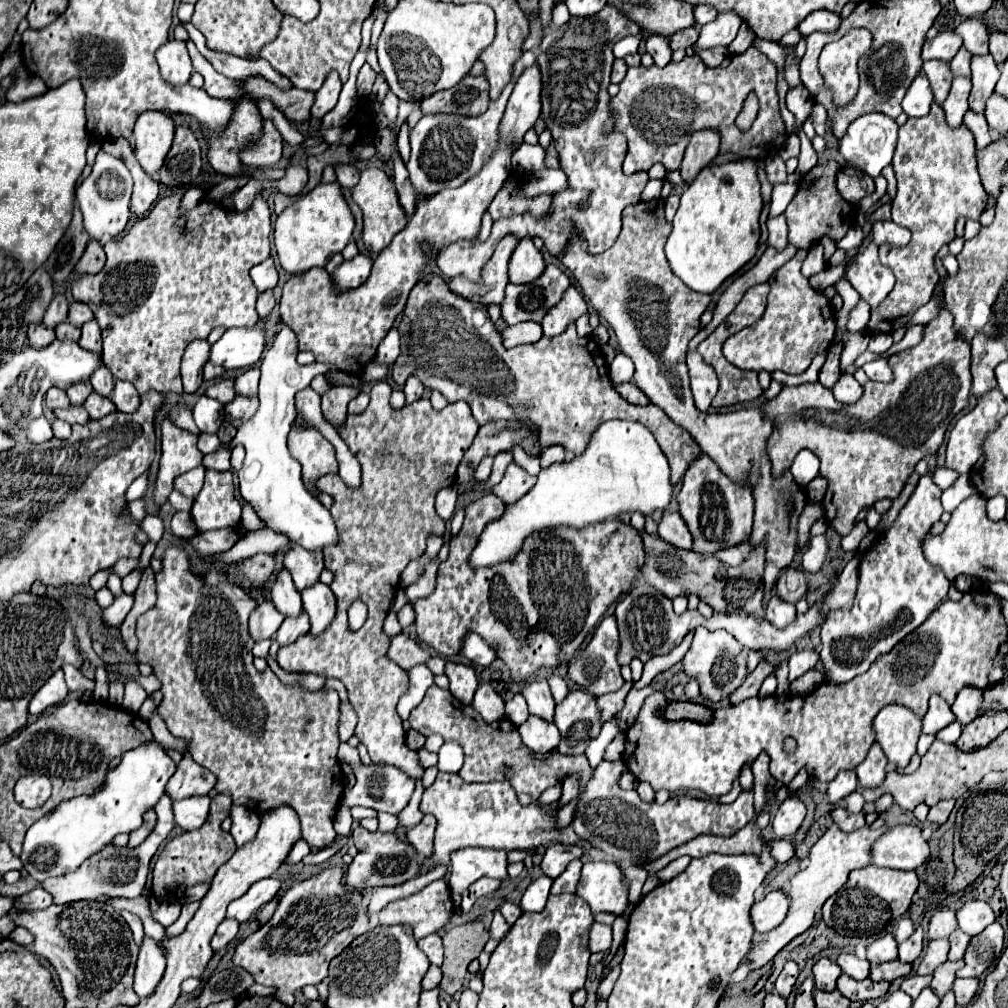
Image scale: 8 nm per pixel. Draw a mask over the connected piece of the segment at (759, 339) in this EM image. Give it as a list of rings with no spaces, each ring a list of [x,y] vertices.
[[[797,250],[797,254],[783,264],[773,276],[769,278],[769,300],[765,314],[753,326],[743,328],[741,332],[733,334],[723,344],[723,354],[731,364],[743,370],[783,370],[789,374],[801,374],[809,368],[811,360],[829,350],[835,340],[835,316],[831,310],[829,300],[813,290],[807,278],[801,276],[801,264],[807,256],[807,250]]]

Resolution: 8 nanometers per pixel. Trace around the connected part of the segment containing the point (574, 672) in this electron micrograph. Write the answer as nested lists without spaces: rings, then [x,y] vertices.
[[[605,616],[601,620],[601,624],[597,626],[591,642],[587,644],[587,648],[583,650],[583,658],[577,658],[571,666],[569,666],[569,678],[573,682],[577,682],[579,686],[583,686],[585,690],[593,692],[595,696],[603,696],[607,692],[617,692],[625,680],[621,676],[621,666],[617,664],[617,654],[619,654],[619,630],[617,630],[617,618]]]

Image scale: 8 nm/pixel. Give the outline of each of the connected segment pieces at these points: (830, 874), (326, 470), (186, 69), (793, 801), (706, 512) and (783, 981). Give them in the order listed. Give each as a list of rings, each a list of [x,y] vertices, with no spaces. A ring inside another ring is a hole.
[[[887,824],[881,826],[879,830],[869,830],[869,826],[863,826],[863,828],[859,828],[855,832],[849,832],[849,834],[841,832],[837,826],[831,826],[817,840],[817,844],[809,852],[809,866],[805,870],[801,870],[799,874],[795,874],[789,882],[791,884],[787,888],[787,894],[791,896],[789,916],[785,918],[785,922],[779,928],[765,934],[763,940],[753,942],[753,950],[747,956],[753,968],[761,968],[763,964],[767,964],[785,944],[789,944],[795,936],[803,934],[811,926],[815,912],[825,904],[825,900],[829,896],[833,896],[837,890],[843,888],[843,884],[849,878],[849,872],[855,870],[855,868],[863,868],[863,866],[871,864],[871,846],[885,832],[887,832]]]
[[[299,424],[291,426],[289,450],[303,466],[303,484],[311,496],[319,496],[315,482],[325,474],[337,474],[339,462],[335,458],[335,446],[317,430]]]
[[[169,40],[161,50],[157,50],[157,62],[161,68],[161,76],[171,86],[183,86],[189,82],[193,74],[191,58],[187,52],[187,44],[179,40]]]
[[[789,796],[785,802],[781,802],[771,826],[777,838],[793,838],[803,820],[805,820],[805,804],[799,798]]]
[[[701,454],[691,464],[683,478],[681,492],[677,494],[677,502],[681,516],[689,524],[693,550],[699,554],[715,554],[719,550],[733,548],[751,534],[753,496],[749,486],[731,482],[707,454]]]
[[[789,960],[789,962],[785,964],[785,968],[783,968],[783,972],[779,974],[777,982],[775,982],[775,990],[777,990],[783,998],[789,998],[793,986],[795,986],[797,976],[799,976],[799,966]]]

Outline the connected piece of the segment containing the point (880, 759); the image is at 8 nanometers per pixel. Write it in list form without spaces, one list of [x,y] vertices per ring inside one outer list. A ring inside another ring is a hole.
[[[875,744],[875,746],[869,750],[867,758],[855,768],[855,774],[857,774],[857,778],[859,778],[859,784],[861,784],[863,788],[879,788],[881,782],[885,780],[885,764],[887,764],[885,754],[883,754],[881,748]]]

